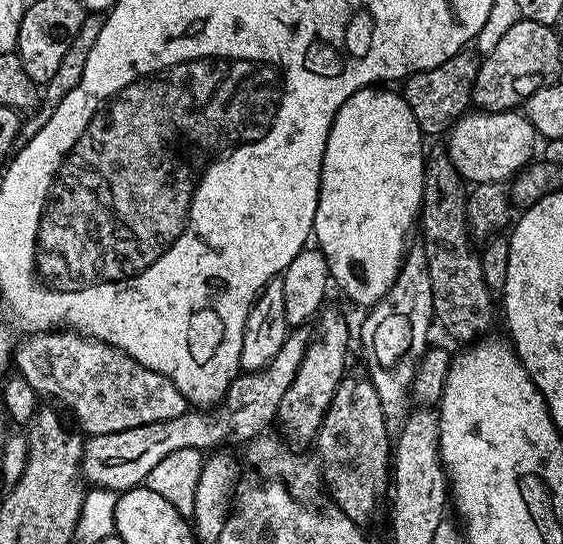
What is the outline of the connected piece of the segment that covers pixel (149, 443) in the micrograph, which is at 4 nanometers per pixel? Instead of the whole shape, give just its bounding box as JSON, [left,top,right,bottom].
[81,329,308,490]

